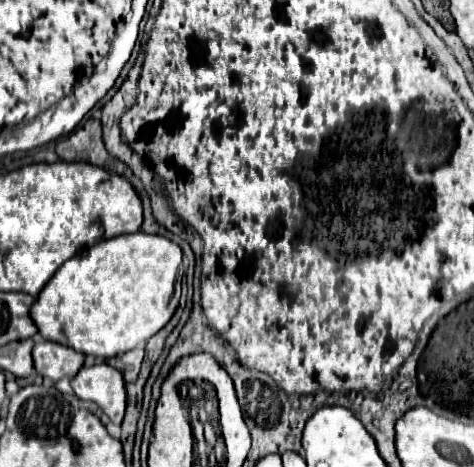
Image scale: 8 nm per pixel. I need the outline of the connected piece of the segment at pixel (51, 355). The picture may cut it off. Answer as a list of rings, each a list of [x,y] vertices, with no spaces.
[[[39,340],[33,348],[35,370],[43,378],[51,378],[53,382],[63,376],[73,378],[83,366],[83,362],[85,356],[81,352],[75,352],[73,348],[67,348],[63,344],[53,344],[49,340]]]

